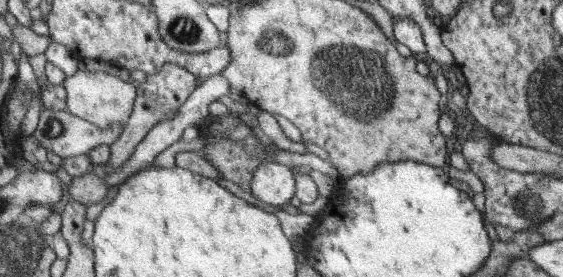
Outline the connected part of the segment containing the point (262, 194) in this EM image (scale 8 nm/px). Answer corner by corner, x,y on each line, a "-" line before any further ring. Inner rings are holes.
271,161
253,172
250,188
254,198
277,207
289,203
296,195
296,179
292,169

